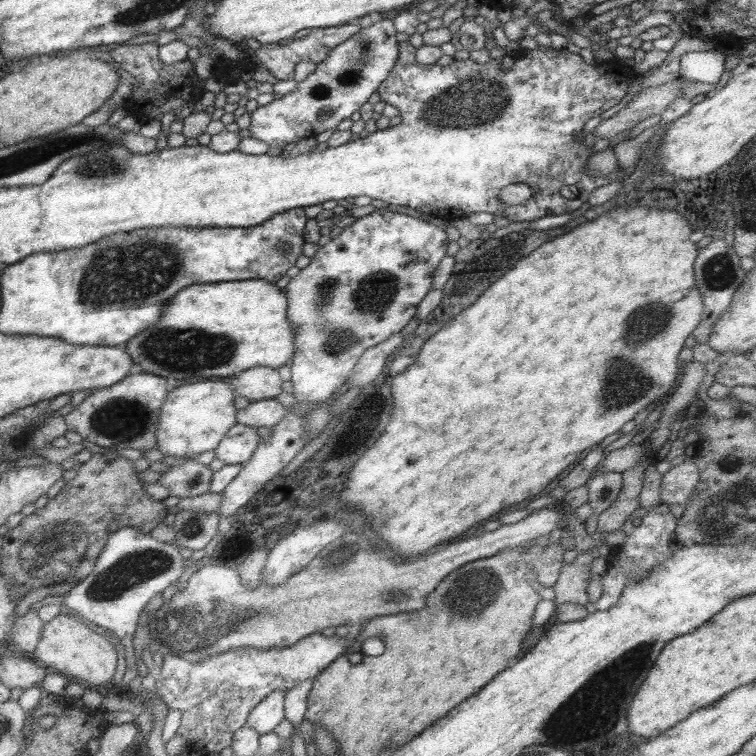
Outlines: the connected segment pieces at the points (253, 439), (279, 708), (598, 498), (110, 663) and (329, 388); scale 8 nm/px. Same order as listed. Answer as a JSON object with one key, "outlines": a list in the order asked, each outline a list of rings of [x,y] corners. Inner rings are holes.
{"outlines":[[[[235,423],[213,452],[224,464],[245,464],[260,443],[256,428]]],[[[274,691],[263,698],[249,712],[244,723],[245,727],[253,729],[257,735],[268,734],[281,722],[284,716],[285,691]]],[[[618,472],[595,473],[587,480],[587,501],[595,514],[605,510],[622,489],[622,476]]],[[[58,614],[41,628],[41,637],[36,644],[33,659],[44,667],[54,668],[58,674],[97,688],[100,684],[111,681],[115,672],[117,656],[113,648],[114,644],[109,642],[108,637],[88,628],[86,622],[76,617]]],[[[381,208],[381,210],[375,210],[372,214],[367,214],[367,216],[356,218],[351,224],[344,226],[339,235],[331,238],[327,244],[317,249],[313,257],[310,258],[309,264],[302,268],[293,278],[290,278],[285,289],[283,289],[287,299],[287,321],[293,325],[292,345],[294,353],[290,363],[290,382],[293,387],[293,391],[290,394],[295,399],[293,405],[325,401],[334,392],[341,391],[360,354],[367,348],[387,340],[387,337],[403,329],[409,320],[415,316],[416,306],[419,301],[430,291],[432,274],[439,261],[446,255],[448,243],[449,240],[446,238],[445,229],[441,228],[441,226],[433,225],[420,218],[399,214],[399,212],[391,212],[387,208]]]]}

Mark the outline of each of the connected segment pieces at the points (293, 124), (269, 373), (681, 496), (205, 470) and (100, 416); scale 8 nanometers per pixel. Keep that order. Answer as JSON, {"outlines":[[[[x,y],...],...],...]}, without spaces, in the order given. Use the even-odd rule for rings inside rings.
{"outlines":[[[[381,19],[366,28],[360,29],[317,64],[313,72],[305,75],[292,91],[268,104],[259,106],[249,113],[249,136],[265,142],[268,147],[281,146],[334,130],[335,126],[349,118],[367,98],[376,92],[385,80],[398,57],[396,30],[391,19]]],[[[251,367],[241,371],[233,380],[234,394],[252,401],[270,399],[282,395],[281,379],[277,369],[271,367]]],[[[685,456],[681,464],[664,472],[659,489],[661,502],[679,504],[683,508],[694,492],[694,486],[699,480],[699,469],[692,462],[692,457]]],[[[187,461],[181,466],[169,467],[157,482],[169,489],[168,496],[187,498],[207,492],[213,473],[208,466]]],[[[153,374],[124,376],[110,387],[91,390],[77,406],[62,416],[67,428],[77,432],[83,440],[103,448],[132,448],[150,451],[156,448],[156,424],[165,400],[165,380]]]]}

